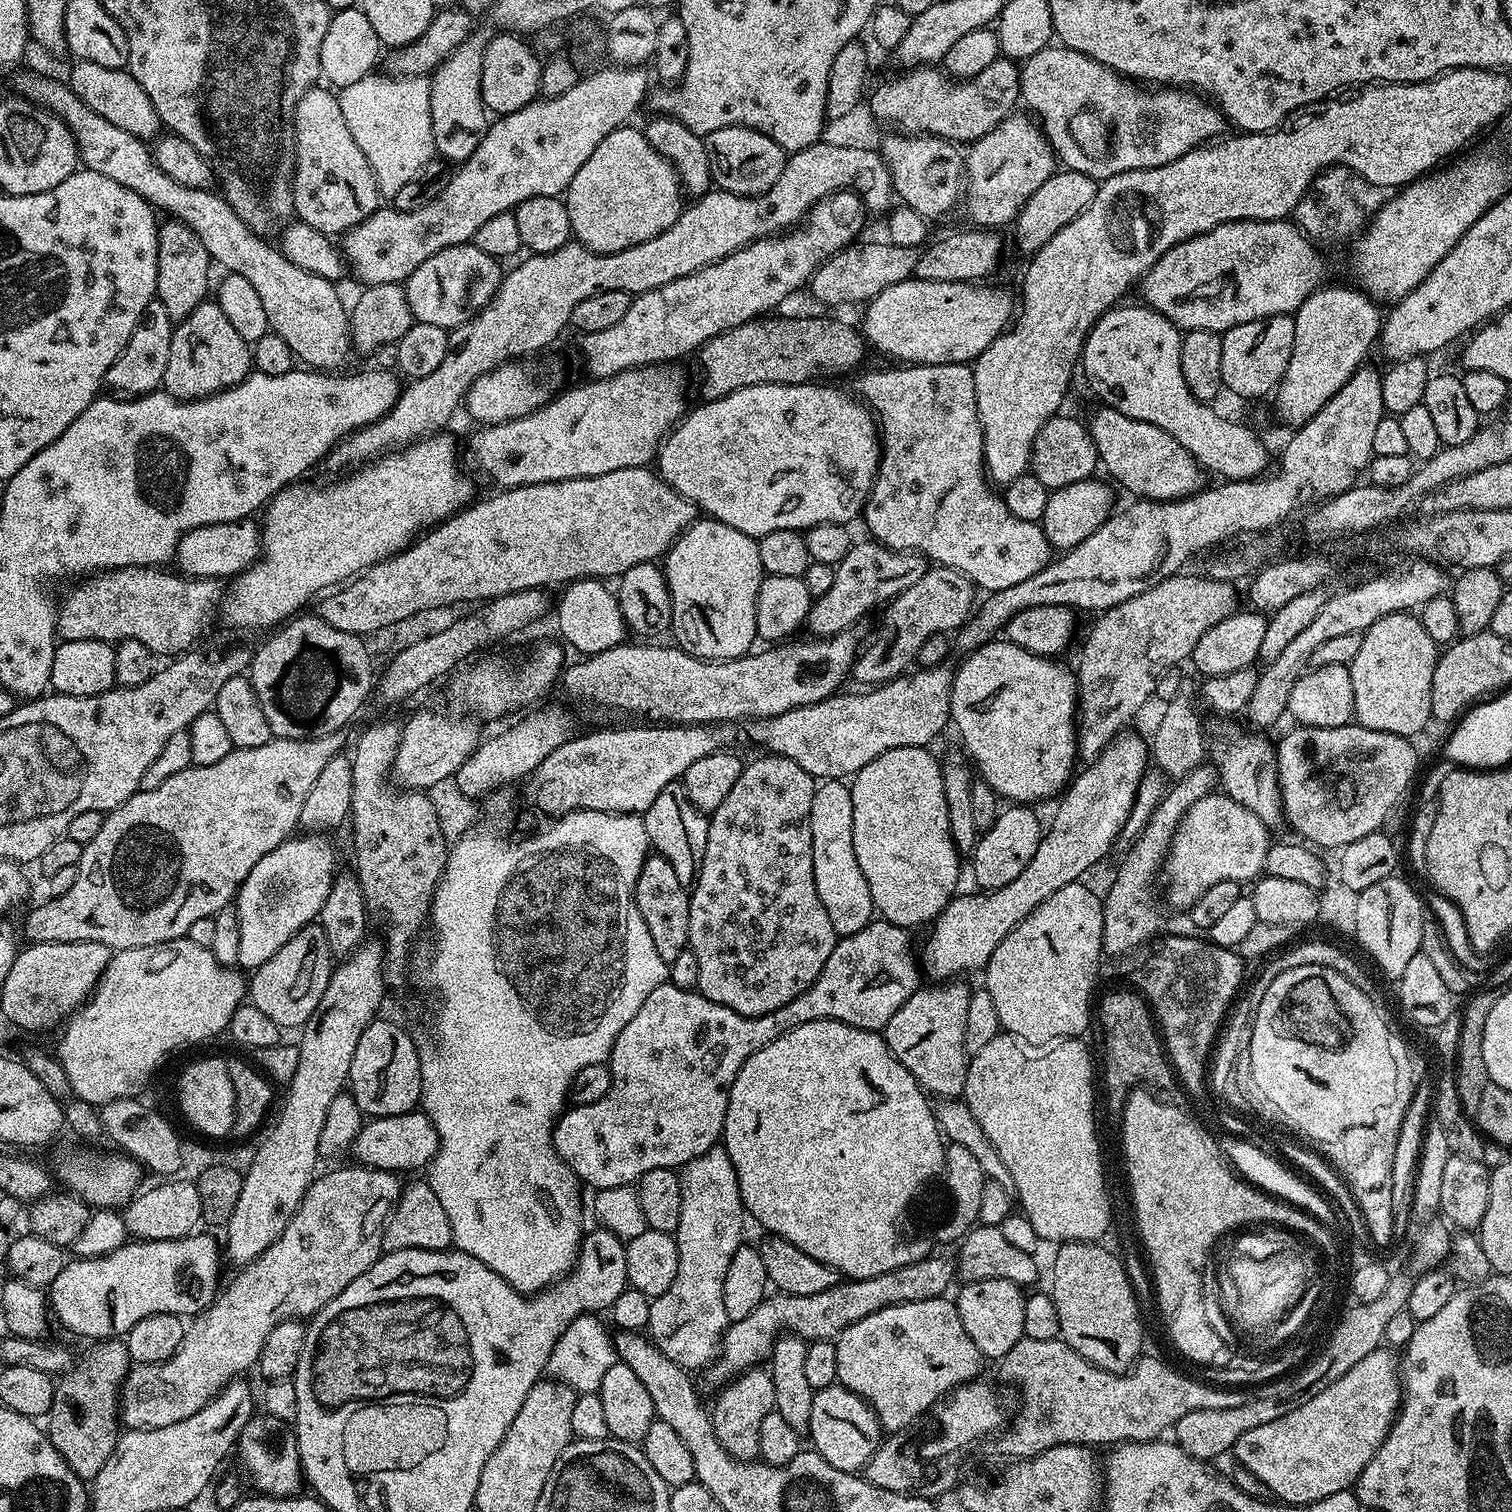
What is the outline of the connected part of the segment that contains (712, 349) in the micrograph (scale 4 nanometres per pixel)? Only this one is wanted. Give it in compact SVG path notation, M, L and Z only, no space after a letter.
M816 316L813 320L768 320L772 318L757 318L748 320L742 326L732 328L729 332L720 332L714 338L710 338L700 349L700 368L704 371L704 397L705 401L717 400L734 390L742 390L746 386L758 386L759 384L806 384L817 379L819 372L852 372L855 373L861 367L860 363L864 360L864 348L866 341L859 331L856 332L848 324L843 324L840 320L823 320L822 317Z

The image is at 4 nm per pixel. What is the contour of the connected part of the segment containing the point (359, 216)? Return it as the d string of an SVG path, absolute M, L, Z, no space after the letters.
M320 87L309 88L296 104L292 205L303 223L325 234L343 234L381 207L382 197L366 154L358 150L358 142L342 118L339 95Z

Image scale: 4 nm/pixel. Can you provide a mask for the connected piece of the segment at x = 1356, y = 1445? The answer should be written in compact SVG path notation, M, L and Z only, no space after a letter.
M1391 1347L1375 1348L1360 1362L1354 1362L1346 1374L1301 1400L1296 1407L1282 1414L1282 1418L1274 1418L1274 1422L1266 1422L1266 1426L1254 1426L1254 1430L1246 1430L1246 1434L1242 1434L1242 1438L1238 1438L1234 1445L1236 1461L1246 1466L1250 1474L1266 1482L1269 1493L1277 1501L1285 1504L1313 1504L1322 1498L1330 1498L1330 1494L1349 1491L1355 1485L1370 1458L1374 1458L1387 1438L1401 1403L1401 1361Z

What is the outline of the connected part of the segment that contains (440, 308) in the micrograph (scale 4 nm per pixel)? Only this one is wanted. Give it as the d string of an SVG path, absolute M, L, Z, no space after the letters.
M471 242L455 244L430 254L430 258L426 258L402 284L413 317L447 330L465 324L468 317L479 312L500 289L500 264L497 257L478 250L478 246Z

